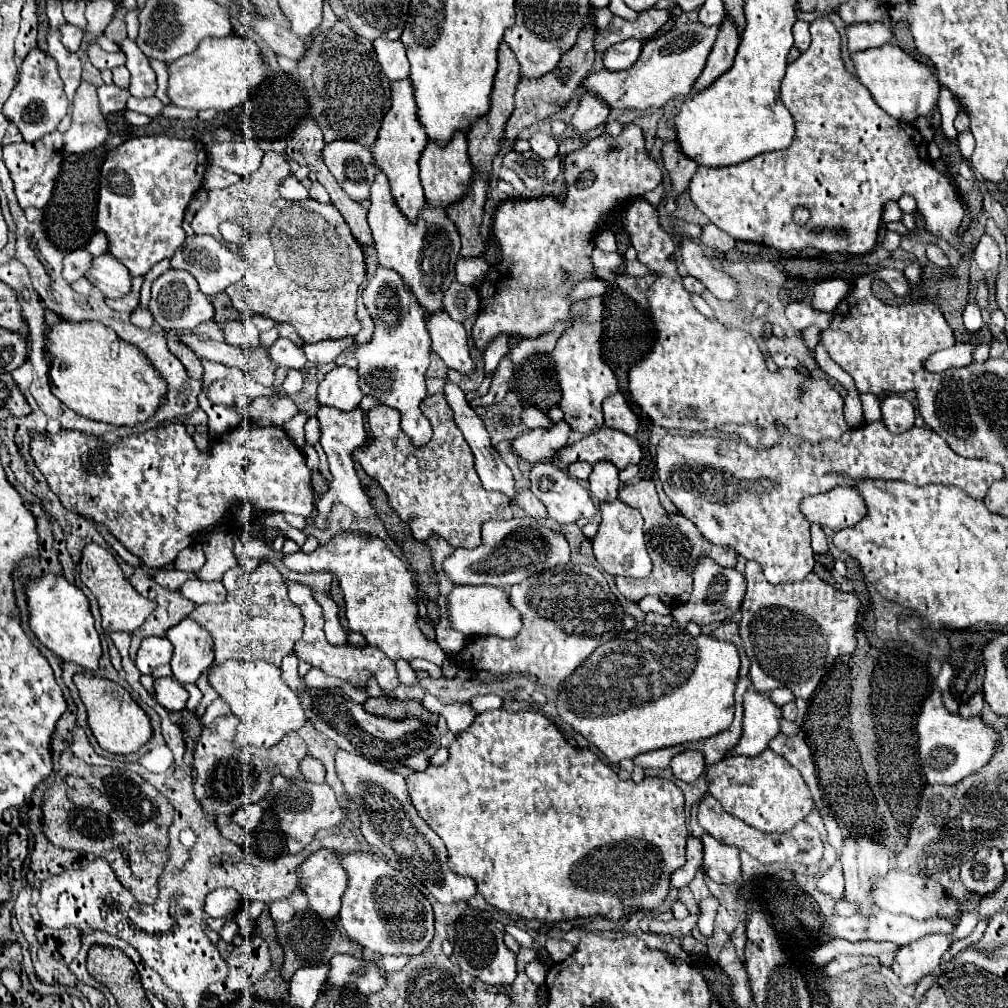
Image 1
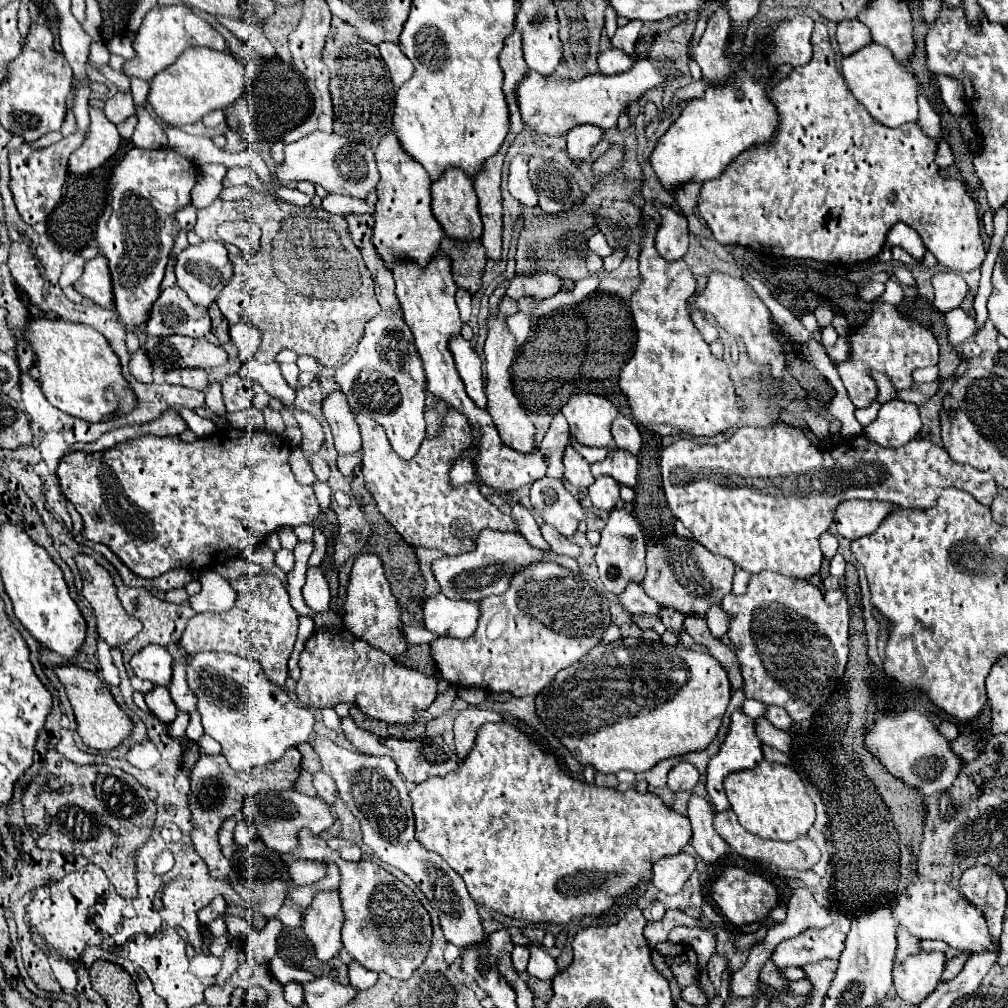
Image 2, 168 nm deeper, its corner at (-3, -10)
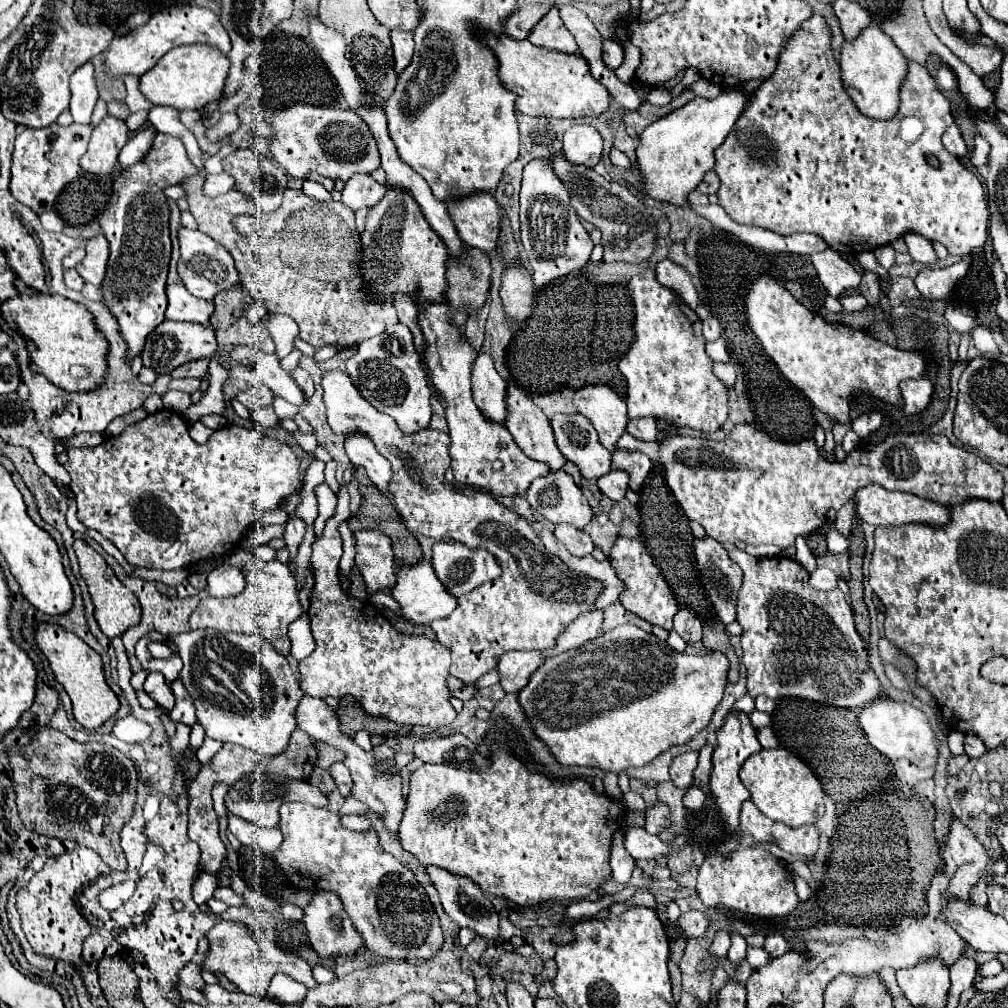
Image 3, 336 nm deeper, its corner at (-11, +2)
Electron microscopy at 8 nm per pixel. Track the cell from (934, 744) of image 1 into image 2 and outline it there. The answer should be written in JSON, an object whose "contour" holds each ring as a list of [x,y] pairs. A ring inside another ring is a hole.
{"contour":[[[917,710],[881,712],[865,730],[863,744],[867,752],[871,752],[887,772],[891,772],[891,776],[915,788],[921,796],[947,790],[961,770],[961,760],[951,752],[949,742],[935,730],[929,718]]]}

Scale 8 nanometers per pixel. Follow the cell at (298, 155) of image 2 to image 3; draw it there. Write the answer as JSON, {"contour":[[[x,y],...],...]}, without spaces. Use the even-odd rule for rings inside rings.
{"contour":[[[293,104],[289,108],[275,110],[271,118],[265,120],[275,132],[269,150],[275,162],[281,164],[291,178],[305,178],[307,174],[317,172],[325,178],[347,182],[355,174],[371,174],[381,166],[375,138],[353,110]]]}

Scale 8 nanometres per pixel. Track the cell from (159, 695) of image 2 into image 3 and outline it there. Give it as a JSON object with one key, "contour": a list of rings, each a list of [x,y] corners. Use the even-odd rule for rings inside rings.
{"contour":[[[149,672],[147,680],[145,680],[145,692],[167,712],[171,712],[171,708],[175,706],[175,696],[173,696],[169,684],[165,682],[163,674],[159,674],[159,672]]]}

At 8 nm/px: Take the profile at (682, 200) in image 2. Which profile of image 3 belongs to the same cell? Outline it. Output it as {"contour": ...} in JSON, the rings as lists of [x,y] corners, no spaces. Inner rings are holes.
{"contour":[[[707,172],[705,178],[703,178],[703,182],[697,186],[697,190],[701,194],[707,194],[707,196],[717,194],[717,190],[719,190],[719,178],[717,178],[717,174],[715,172]]]}

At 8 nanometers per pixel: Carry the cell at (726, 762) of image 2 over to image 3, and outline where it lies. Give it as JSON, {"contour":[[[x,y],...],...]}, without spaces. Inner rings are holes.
{"contour":[[[731,710],[725,718],[725,724],[723,728],[719,730],[717,734],[717,748],[713,752],[713,770],[711,770],[711,792],[713,792],[713,798],[721,810],[721,816],[729,828],[729,836],[725,840],[725,844],[717,846],[717,852],[719,854],[729,854],[733,852],[737,846],[739,846],[739,834],[737,834],[737,826],[739,826],[739,810],[741,810],[741,804],[745,800],[749,800],[749,790],[741,784],[739,780],[739,770],[743,766],[743,762],[751,756],[751,754],[757,754],[761,752],[761,744],[757,740],[757,728],[751,724],[749,720],[749,714],[741,712],[741,710]]]}

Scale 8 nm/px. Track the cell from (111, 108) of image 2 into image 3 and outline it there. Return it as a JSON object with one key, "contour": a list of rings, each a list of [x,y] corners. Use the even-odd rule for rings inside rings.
{"contour":[[[111,100],[111,102],[107,104],[107,108],[109,108],[109,114],[111,114],[111,116],[121,118],[121,120],[125,120],[125,118],[131,114],[129,108],[127,108],[127,104],[121,102],[121,100]]]}

